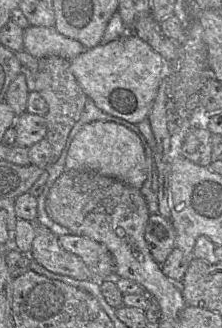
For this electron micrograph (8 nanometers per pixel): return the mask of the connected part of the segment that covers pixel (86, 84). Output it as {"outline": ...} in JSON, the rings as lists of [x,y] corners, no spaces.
{"outline":[[[127,31],[114,41],[85,49],[70,60],[70,69],[83,92],[100,110],[137,125],[148,117],[165,73],[165,61],[149,44]]]}

